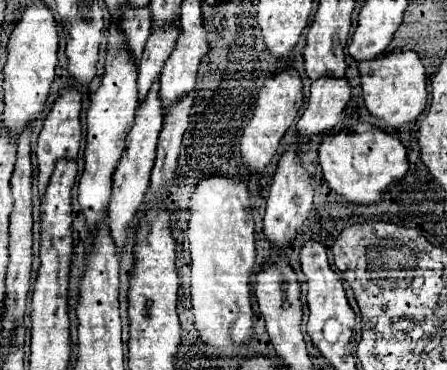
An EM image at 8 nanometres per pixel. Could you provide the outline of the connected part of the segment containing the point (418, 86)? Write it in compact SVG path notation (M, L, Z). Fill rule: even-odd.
M393 49L389 53L383 53L381 57L375 57L373 61L357 63L361 73L361 89L363 99L377 119L385 121L387 125L399 127L403 123L415 121L425 105L427 105L427 91L425 91L425 67L419 59L419 55L411 49Z

